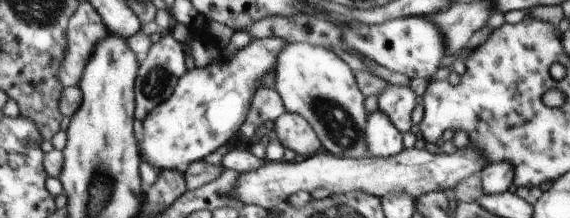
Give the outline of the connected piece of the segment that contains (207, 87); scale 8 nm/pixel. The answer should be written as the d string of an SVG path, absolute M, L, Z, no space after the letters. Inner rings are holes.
M278 37L253 39L236 54L227 54L220 64L192 68L176 84L170 99L142 120L143 140L140 152L156 170L186 172L192 162L203 160L224 146L246 122L254 92L262 87L262 78L276 66L286 42Z

